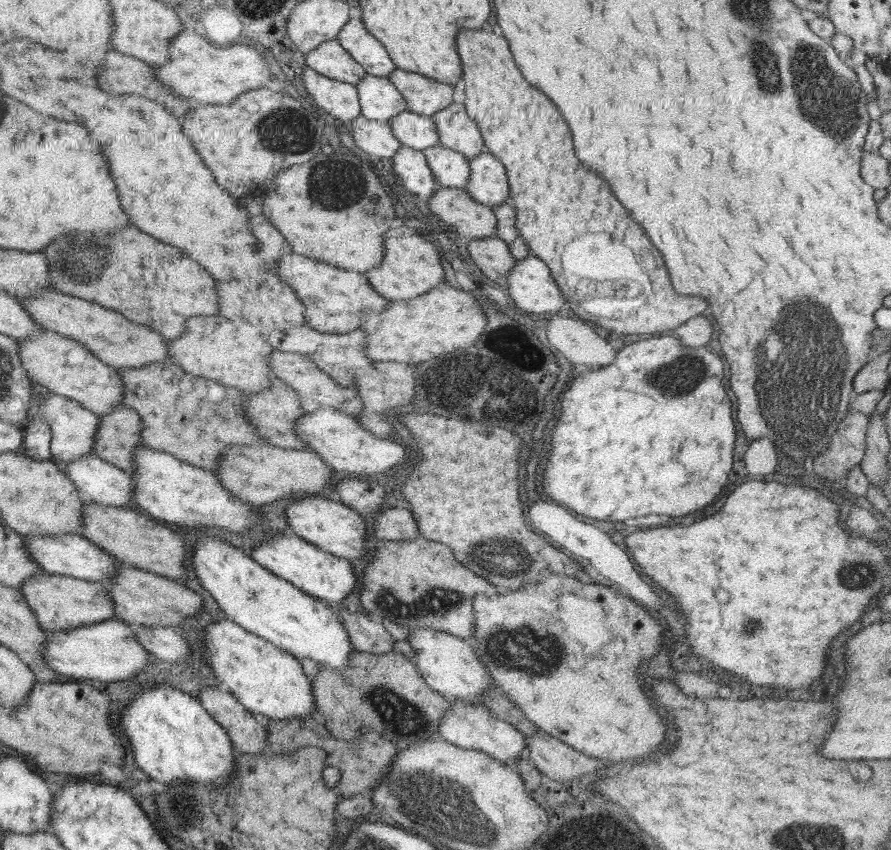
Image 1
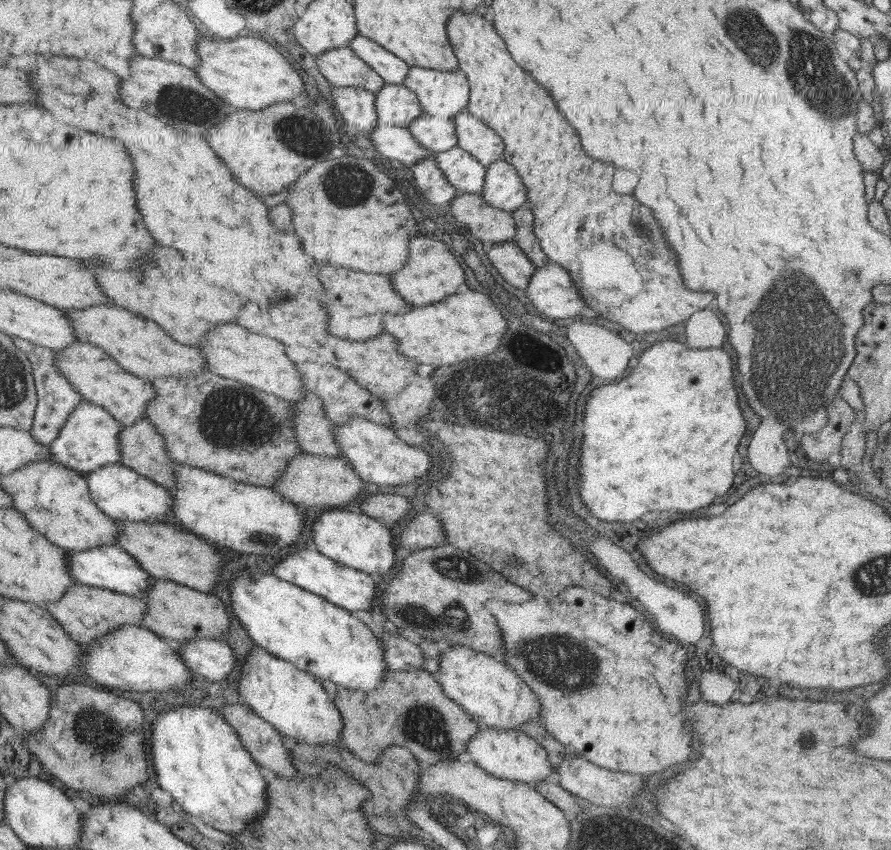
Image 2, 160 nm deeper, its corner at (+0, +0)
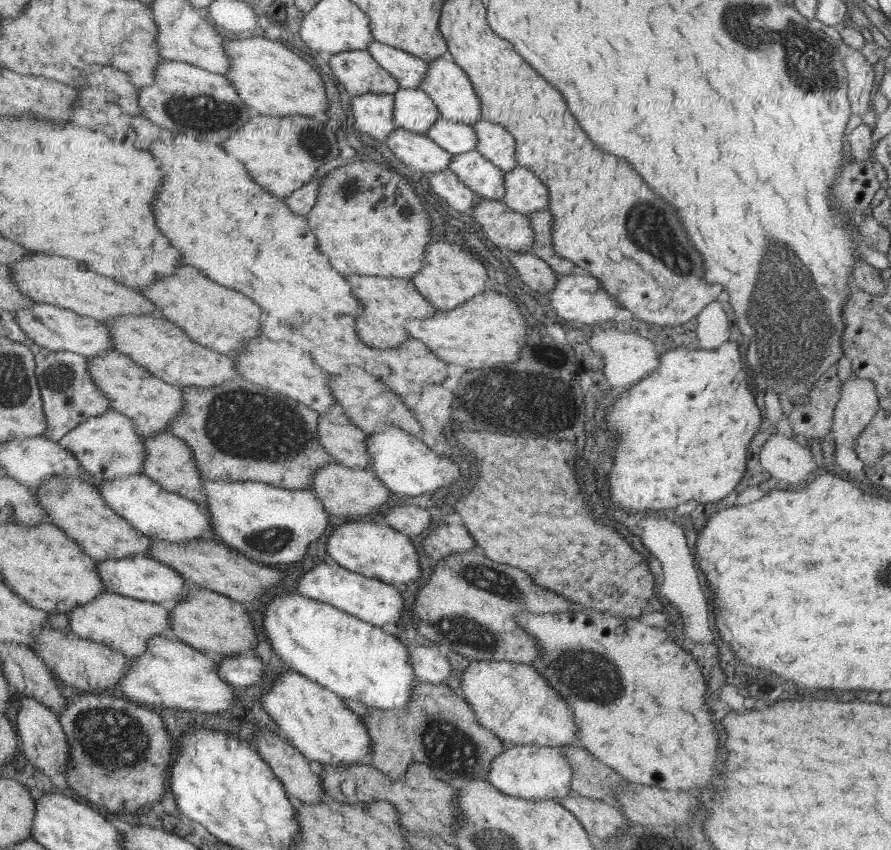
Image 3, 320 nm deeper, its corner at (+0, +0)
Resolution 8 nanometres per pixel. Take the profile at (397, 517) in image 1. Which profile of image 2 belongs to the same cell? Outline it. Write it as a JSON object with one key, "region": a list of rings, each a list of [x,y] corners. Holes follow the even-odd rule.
{"region":[[[427,509],[410,518],[399,535],[401,550],[413,551],[441,544],[447,544],[442,524],[435,514]]]}

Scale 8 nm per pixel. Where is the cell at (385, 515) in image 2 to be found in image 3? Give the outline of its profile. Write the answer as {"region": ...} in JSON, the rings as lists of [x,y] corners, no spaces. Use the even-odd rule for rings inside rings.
{"region":[[[411,503],[394,506],[383,514],[383,520],[397,532],[411,537],[425,534],[429,526],[429,512]]]}

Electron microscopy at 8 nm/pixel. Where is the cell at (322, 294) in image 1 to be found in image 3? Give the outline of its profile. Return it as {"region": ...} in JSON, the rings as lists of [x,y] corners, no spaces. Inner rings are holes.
{"region":[[[347,276],[347,280],[353,286],[353,294],[359,298],[359,302],[365,306],[363,314],[355,320],[355,330],[361,342],[375,346],[375,348],[395,348],[403,338],[407,338],[406,322],[417,318],[431,318],[436,312],[435,307],[423,298],[413,283],[407,279],[371,277],[371,276]]]}

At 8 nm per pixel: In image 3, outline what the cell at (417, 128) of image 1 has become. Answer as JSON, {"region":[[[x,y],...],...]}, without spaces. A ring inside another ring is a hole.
{"region":[[[438,118],[427,129],[425,136],[433,144],[452,155],[473,151],[477,145],[472,125],[447,121],[445,118]]]}

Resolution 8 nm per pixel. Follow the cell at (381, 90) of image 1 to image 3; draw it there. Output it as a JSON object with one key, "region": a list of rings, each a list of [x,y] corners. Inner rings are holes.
{"region":[[[399,88],[393,96],[394,123],[401,129],[423,135],[440,118],[435,103],[419,88]]]}

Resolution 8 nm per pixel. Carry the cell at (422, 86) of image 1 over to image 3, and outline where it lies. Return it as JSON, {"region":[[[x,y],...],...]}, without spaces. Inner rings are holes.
{"region":[[[439,57],[429,62],[427,72],[418,88],[435,103],[440,118],[464,125],[472,125],[481,119],[480,104],[468,76],[451,60]]]}

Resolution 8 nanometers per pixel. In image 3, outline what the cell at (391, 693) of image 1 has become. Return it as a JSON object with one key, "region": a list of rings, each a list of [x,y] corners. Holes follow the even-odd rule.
{"region":[[[415,679],[411,684],[410,698],[406,700],[402,708],[383,710],[367,707],[367,709],[368,713],[360,717],[370,736],[371,753],[366,763],[382,774],[406,772],[408,764],[419,763],[436,771],[437,777],[442,781],[453,787],[459,787],[464,786],[470,778],[486,780],[492,758],[503,753],[501,740],[477,722],[469,703],[457,696],[454,690],[449,689],[447,685],[433,685]]]}

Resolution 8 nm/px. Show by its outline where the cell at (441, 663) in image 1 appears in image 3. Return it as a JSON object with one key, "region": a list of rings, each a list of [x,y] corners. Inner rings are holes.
{"region":[[[469,660],[469,665],[459,677],[459,688],[464,695],[477,722],[487,730],[490,730],[497,739],[510,742],[511,744],[537,744],[539,747],[571,747],[577,746],[579,739],[573,711],[566,700],[555,689],[552,689],[543,676],[535,672],[531,664],[516,662],[479,662]]]}

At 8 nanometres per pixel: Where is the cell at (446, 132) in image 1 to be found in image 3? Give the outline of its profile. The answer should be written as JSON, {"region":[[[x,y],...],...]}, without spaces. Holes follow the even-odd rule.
{"region":[[[479,121],[472,124],[477,145],[474,149],[479,152],[487,162],[501,169],[504,173],[515,169],[515,146],[511,134],[503,130],[498,124]]]}

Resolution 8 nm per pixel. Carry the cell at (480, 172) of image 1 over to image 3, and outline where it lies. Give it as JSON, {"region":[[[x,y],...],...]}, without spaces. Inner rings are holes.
{"region":[[[517,165],[505,172],[503,186],[503,199],[500,201],[516,213],[529,215],[548,206],[547,187],[524,167]]]}

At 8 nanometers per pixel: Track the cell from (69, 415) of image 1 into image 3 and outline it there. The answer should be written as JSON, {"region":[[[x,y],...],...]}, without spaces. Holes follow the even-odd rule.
{"region":[[[112,409],[99,417],[92,417],[82,422],[62,436],[57,443],[74,455],[80,465],[97,479],[109,480],[119,476],[139,474],[142,472],[146,458],[144,440],[135,430],[132,420]]]}

